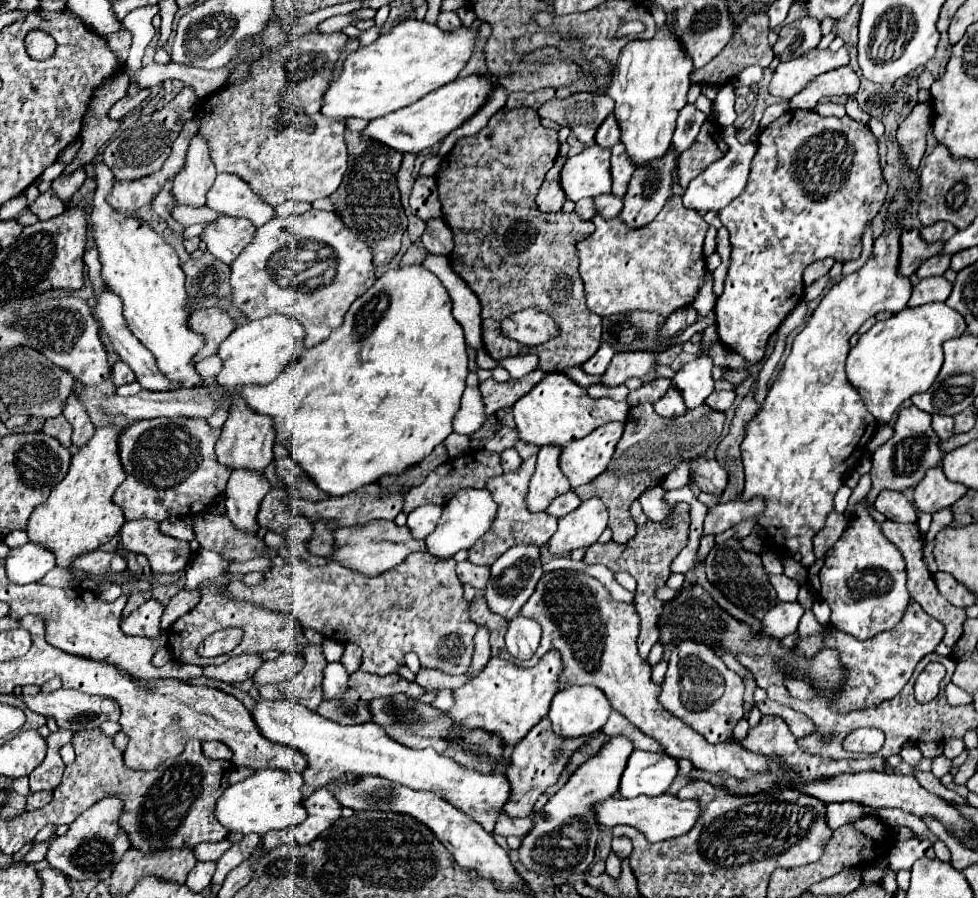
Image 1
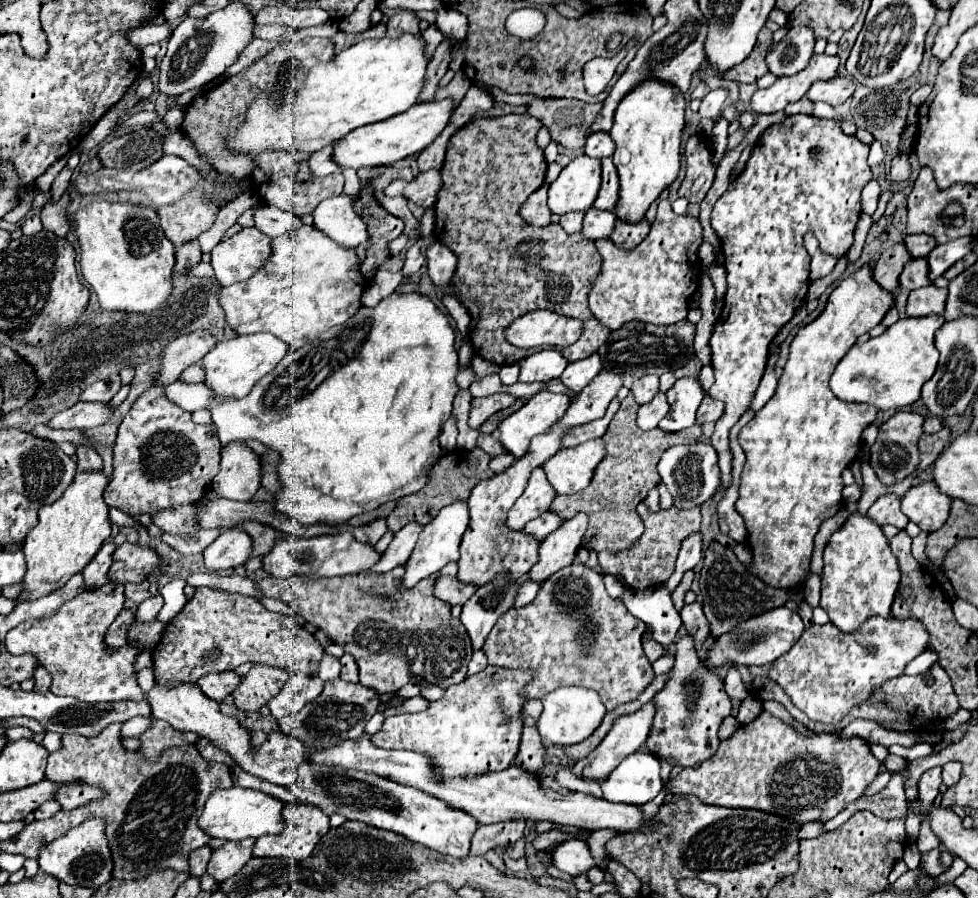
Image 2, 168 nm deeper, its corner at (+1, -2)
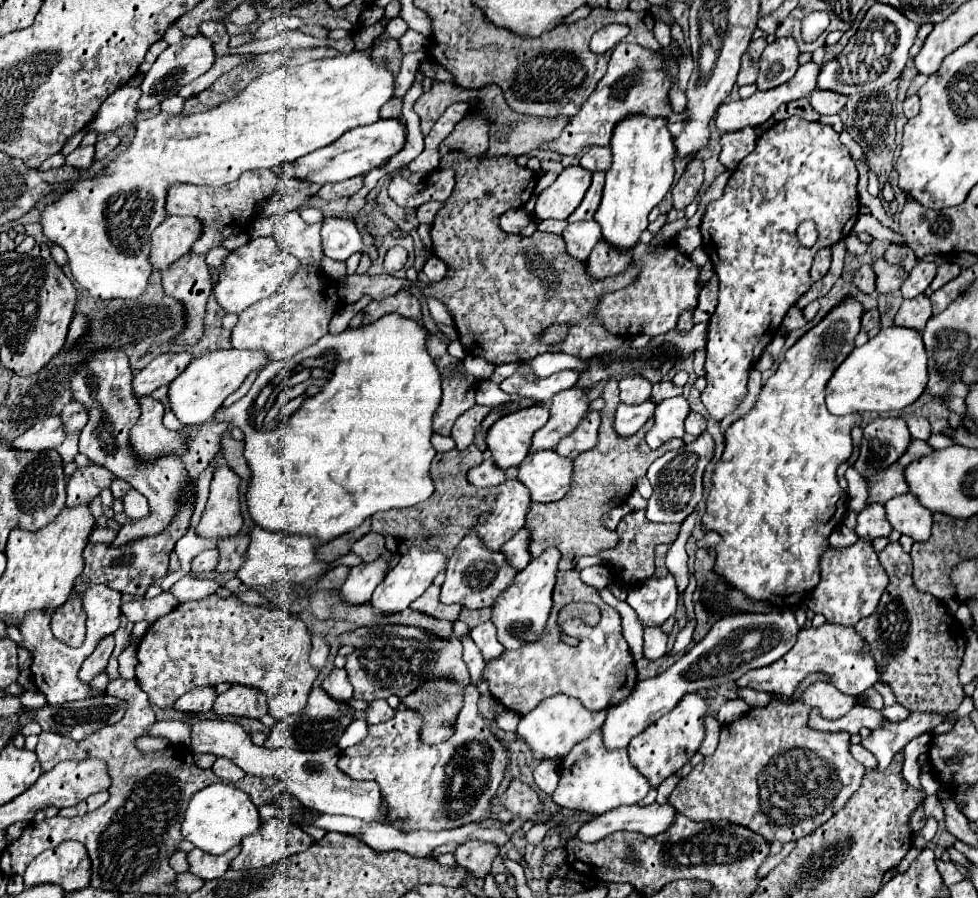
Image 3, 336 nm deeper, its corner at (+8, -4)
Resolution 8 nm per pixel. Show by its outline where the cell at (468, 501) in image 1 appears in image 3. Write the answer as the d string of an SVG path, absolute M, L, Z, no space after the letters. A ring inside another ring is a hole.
M411 547L409 553L401 555L395 569L391 569L385 579L377 585L371 597L371 607L377 615L393 615L403 609L407 609L417 597L423 595L423 591L433 583L435 575L447 565L447 557L437 551L421 551L419 547Z

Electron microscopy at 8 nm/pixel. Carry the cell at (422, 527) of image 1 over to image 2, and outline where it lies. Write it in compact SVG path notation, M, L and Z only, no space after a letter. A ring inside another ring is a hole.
M418 521L402 527L402 529L394 535L392 543L388 545L388 549L384 551L382 561L378 561L378 563L372 567L372 571L376 571L376 573L386 573L386 571L394 569L396 565L402 565L404 561L408 561L408 557L410 557L410 553L412 553L412 549L414 549L414 545L416 545L418 535L422 533L422 529L424 529L424 525L418 525Z

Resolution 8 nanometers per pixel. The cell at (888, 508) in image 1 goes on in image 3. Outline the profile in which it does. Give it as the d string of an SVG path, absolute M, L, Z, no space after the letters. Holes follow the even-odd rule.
M875 503L867 505L859 515L857 515L857 527L855 533L859 539L877 539L877 537L889 537L891 525L885 517L885 507Z

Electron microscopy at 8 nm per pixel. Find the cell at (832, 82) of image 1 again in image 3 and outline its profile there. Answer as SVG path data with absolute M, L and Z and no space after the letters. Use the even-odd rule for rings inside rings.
M813 91L809 101L815 107L815 111L819 111L821 115L835 115L845 107L847 97L833 91Z

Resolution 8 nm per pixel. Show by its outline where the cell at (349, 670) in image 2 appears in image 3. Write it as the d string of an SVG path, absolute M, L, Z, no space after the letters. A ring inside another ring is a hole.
M331 669L331 673L323 679L321 687L323 687L323 691L327 691L327 695L331 695L331 699L341 701L341 703L345 703L353 697L353 687L347 681L345 669Z

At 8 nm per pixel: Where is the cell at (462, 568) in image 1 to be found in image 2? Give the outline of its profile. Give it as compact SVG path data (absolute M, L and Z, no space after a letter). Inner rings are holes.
M440 575L434 595L450 605L464 605L476 593L476 585L462 585L456 575Z

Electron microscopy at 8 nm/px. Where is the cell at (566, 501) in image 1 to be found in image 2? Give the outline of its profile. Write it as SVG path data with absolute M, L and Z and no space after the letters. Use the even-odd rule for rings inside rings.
M546 511L540 517L528 521L524 529L526 529L526 533L534 535L538 541L544 541L544 537L548 533L552 533L554 529L558 529L560 525L562 525L562 517L558 517L558 513L554 513L554 511Z

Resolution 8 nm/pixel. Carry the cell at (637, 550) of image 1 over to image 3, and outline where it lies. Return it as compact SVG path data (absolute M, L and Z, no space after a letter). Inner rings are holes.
M631 511L629 515L625 515L617 527L617 535L619 535L619 543L611 549L611 551L603 551L599 553L599 557L607 563L613 565L613 569L617 571L617 575L621 577L623 583L627 585L635 585L641 583L645 579L653 577L655 571L655 545L657 543L673 543L677 539L679 533L679 525L677 523L653 523L645 517L643 511Z

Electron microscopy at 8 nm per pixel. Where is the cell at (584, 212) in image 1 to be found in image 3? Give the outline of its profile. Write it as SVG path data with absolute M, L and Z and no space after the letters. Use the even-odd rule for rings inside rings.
M547 219L547 221L539 221L539 223L537 223L537 229L539 229L539 231L555 233L555 235L561 235L565 227L567 227L567 221L557 221L557 219Z

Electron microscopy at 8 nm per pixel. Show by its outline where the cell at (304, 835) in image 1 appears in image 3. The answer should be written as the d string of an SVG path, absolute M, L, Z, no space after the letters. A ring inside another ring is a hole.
M267 819L255 835L241 843L241 853L231 861L231 869L259 869L287 855L301 853L313 845L313 837L299 825L287 825L281 819Z

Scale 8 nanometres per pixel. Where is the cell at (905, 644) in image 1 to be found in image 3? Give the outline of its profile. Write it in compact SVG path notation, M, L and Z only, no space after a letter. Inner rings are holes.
M821 625L821 627L809 627L801 629L797 635L797 643L793 649L783 655L779 661L761 667L761 669L751 669L747 671L741 679L735 683L739 687L751 687L755 691L765 691L765 693L777 693L791 697L799 683L809 675L809 673L825 673L827 679L833 681L833 687L837 687L841 693L857 697L865 689L873 687L879 681L879 671L875 667L875 661L869 655L867 643L857 635L853 627L845 625Z

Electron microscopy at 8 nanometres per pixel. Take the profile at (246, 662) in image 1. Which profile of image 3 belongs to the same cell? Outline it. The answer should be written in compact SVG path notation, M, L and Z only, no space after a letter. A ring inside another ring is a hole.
M199 687L199 689L191 689L189 693L181 695L175 703L173 709L181 711L181 713L207 713L213 707L215 701L215 691L213 687Z

